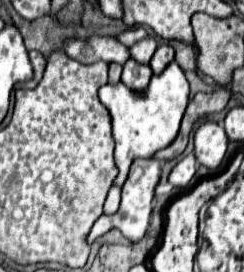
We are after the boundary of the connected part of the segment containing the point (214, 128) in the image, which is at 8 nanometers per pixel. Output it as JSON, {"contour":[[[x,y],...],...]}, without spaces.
{"contour":[[[205,121],[195,129],[195,157],[201,165],[217,171],[223,165],[227,153],[227,133],[223,125]]]}

